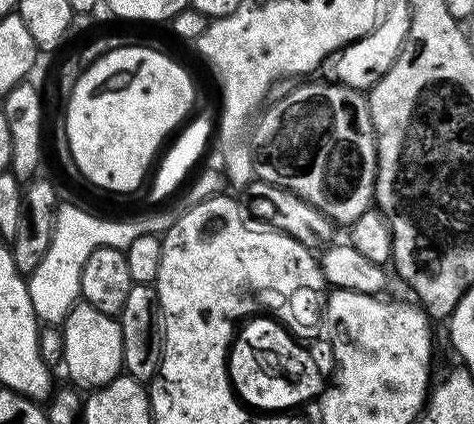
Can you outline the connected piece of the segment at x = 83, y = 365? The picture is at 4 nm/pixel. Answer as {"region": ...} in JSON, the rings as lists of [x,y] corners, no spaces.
{"region":[[[79,303],[65,316],[63,332],[65,335],[63,369],[69,372],[70,379],[74,381],[70,382],[74,386],[92,391],[122,376],[123,335],[121,322],[117,317],[108,317],[106,313],[95,307]]]}

